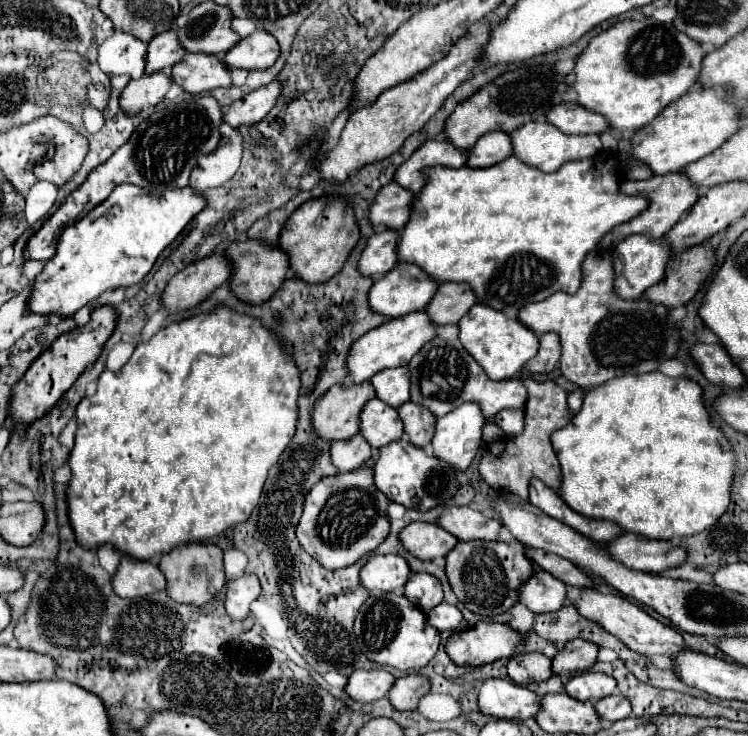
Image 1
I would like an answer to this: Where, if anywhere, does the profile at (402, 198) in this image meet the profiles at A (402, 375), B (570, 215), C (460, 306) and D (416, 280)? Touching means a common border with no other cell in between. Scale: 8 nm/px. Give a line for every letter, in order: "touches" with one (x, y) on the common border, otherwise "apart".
A: apart
B: touches (410, 213)
C: apart
D: apart

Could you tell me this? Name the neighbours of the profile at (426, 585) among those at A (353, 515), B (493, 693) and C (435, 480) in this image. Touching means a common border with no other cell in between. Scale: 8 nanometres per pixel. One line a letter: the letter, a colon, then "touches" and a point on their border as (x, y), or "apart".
A: apart
B: apart
C: apart

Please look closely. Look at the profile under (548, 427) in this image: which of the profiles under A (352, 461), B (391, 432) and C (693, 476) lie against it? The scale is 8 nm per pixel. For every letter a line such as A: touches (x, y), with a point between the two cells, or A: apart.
A: apart
B: apart
C: touches (556, 454)

